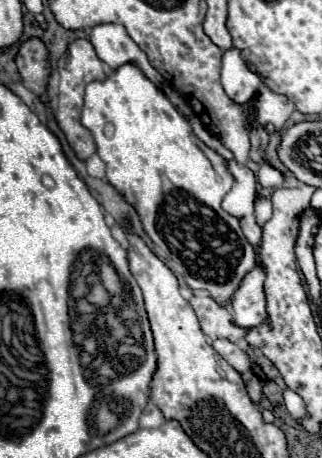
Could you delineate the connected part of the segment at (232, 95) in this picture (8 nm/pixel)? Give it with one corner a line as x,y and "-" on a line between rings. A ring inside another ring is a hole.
235,47
223,53
221,85
223,85
223,89
231,101
235,101
237,105
247,105
247,109
249,109
247,123
253,121
251,101
253,101
253,97
261,85
261,77
247,69
245,59
241,57
241,53

